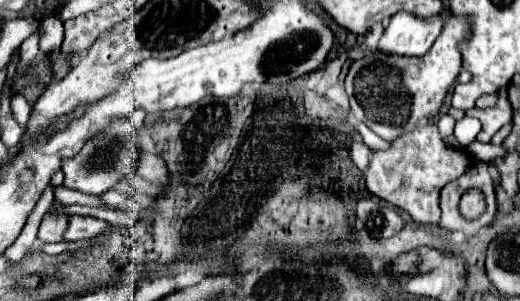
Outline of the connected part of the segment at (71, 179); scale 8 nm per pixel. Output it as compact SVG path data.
M130 118L124 120L114 120L106 136L96 136L90 142L84 144L84 148L70 160L62 164L64 172L64 186L70 190L78 190L84 194L94 194L100 196L106 190L110 190L116 182L120 182L124 176L128 176L134 170L136 164L136 148L134 148L134 128Z

